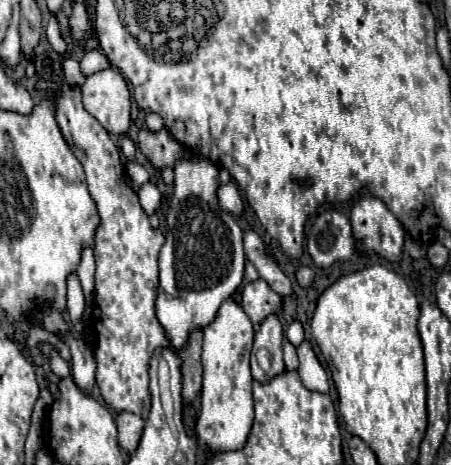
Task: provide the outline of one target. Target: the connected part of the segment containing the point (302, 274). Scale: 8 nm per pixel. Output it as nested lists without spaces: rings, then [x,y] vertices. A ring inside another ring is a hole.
[[[300,266],[298,270],[296,270],[296,280],[298,280],[298,284],[302,286],[302,288],[308,288],[310,284],[312,284],[312,278],[314,278],[315,273],[312,272],[312,268],[308,268],[308,266]]]

